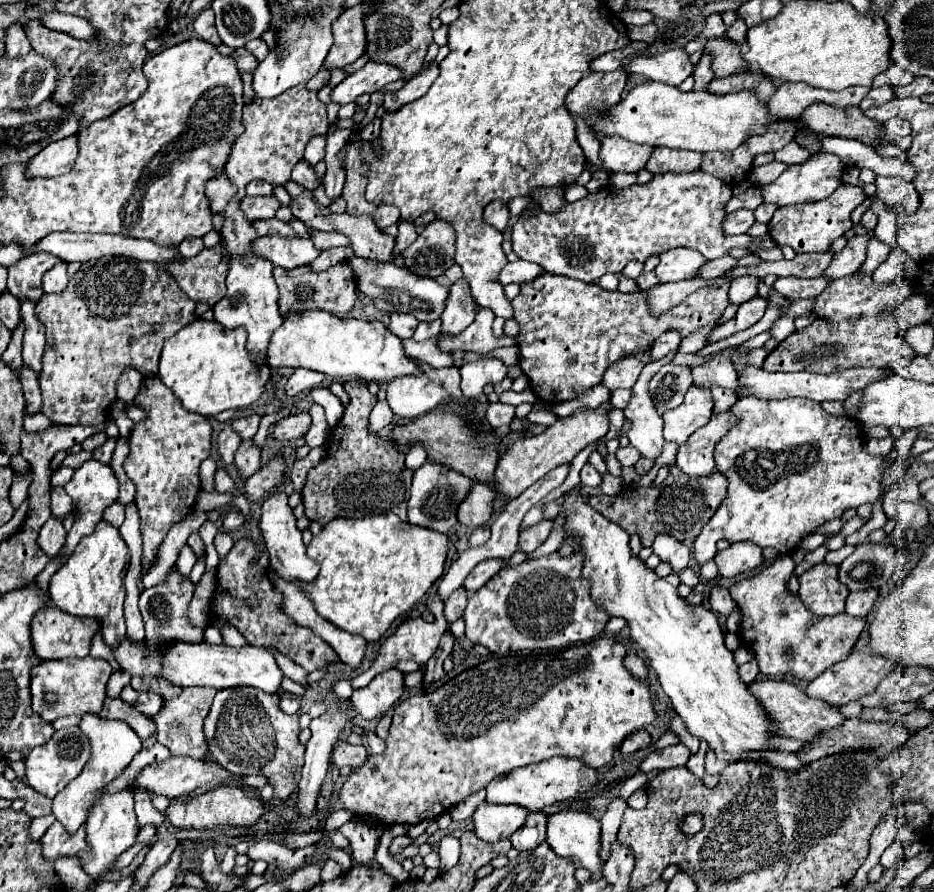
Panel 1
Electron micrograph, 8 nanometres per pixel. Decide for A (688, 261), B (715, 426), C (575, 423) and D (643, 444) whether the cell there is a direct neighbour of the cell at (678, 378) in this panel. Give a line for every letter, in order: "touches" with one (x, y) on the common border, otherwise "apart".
A: apart
B: apart
C: apart
D: touches (648, 391)

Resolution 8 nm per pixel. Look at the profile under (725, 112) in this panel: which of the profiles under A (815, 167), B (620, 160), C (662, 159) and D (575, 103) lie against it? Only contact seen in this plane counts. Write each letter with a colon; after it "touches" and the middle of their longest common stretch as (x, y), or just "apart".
A: apart
B: touches (629, 140)
C: touches (679, 148)
D: touches (608, 107)

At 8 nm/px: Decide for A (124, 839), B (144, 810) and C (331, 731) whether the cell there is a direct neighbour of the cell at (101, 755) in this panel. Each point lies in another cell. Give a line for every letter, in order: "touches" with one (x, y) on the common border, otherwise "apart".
A: touches (92, 807)
B: apart
C: apart

